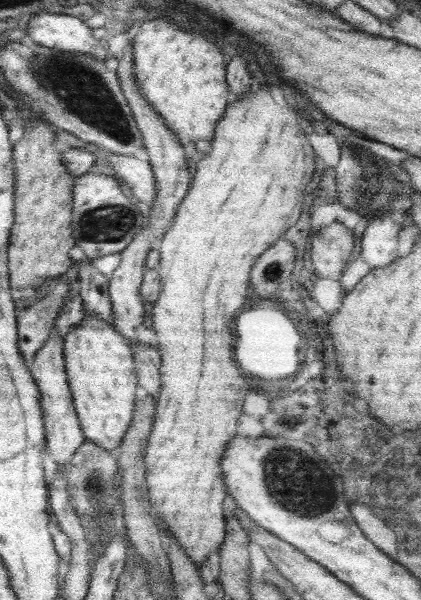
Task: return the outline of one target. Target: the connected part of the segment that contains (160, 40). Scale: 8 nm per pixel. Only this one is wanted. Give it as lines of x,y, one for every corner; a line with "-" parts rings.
169,19
141,21
141,26
131,41
132,72
138,92
161,118
165,127
175,135
177,141
185,146
196,141
210,141
217,121
227,106
227,85
223,79
225,61
219,49
201,35
189,35
173,25

